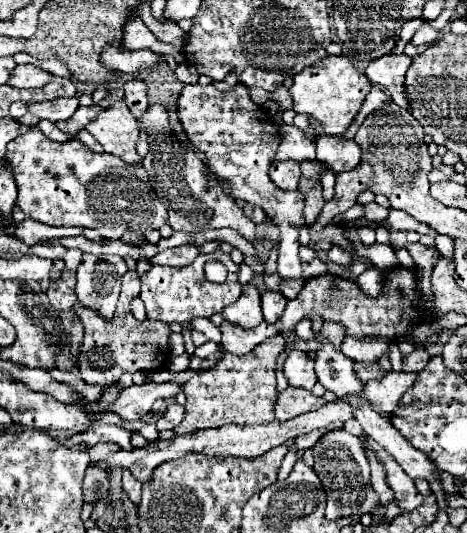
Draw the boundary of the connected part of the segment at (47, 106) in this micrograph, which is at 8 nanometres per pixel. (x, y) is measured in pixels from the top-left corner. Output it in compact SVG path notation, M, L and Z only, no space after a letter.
M57 98L57 100L49 100L49 102L29 102L27 110L39 118L57 122L57 120L69 120L75 110L79 108L79 100L73 98Z

